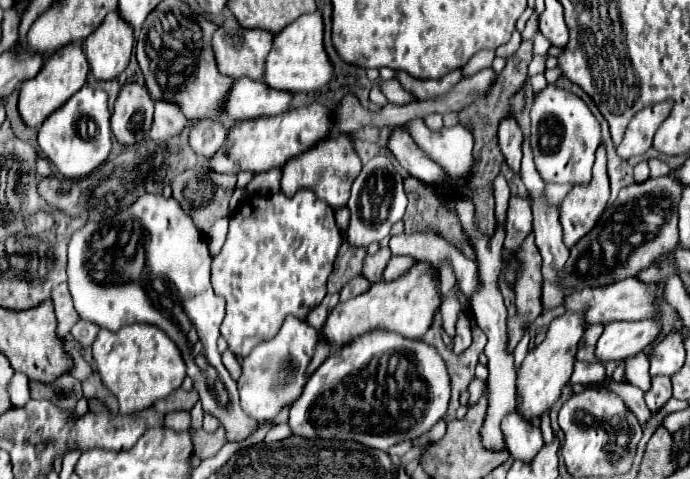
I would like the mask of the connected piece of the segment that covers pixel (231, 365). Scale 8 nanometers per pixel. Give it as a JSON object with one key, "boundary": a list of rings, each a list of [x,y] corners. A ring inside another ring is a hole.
{"boundary":[[[226,350],[226,352],[222,352],[222,362],[228,368],[228,372],[232,374],[232,378],[238,380],[240,378],[240,362],[236,360],[236,356],[230,350]]]}

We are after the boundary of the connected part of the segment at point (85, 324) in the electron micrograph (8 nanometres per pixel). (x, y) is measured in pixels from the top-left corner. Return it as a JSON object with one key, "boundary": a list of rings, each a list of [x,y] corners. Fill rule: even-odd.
{"boundary":[[[80,320],[80,322],[74,324],[74,328],[72,328],[70,332],[72,332],[72,336],[74,336],[82,346],[92,346],[98,330],[100,330],[98,324],[88,322],[88,320]]]}

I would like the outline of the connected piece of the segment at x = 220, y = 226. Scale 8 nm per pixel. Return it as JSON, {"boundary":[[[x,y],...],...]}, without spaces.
{"boundary":[[[218,220],[218,222],[214,224],[214,228],[206,234],[212,254],[218,254],[218,252],[220,252],[222,244],[224,244],[224,240],[226,240],[226,232],[228,232],[228,220]]]}

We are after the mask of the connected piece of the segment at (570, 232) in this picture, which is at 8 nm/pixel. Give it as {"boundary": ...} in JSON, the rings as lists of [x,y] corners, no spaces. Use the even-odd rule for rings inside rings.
{"boundary":[[[600,144],[598,146],[598,152],[596,152],[596,162],[594,162],[594,170],[592,170],[592,180],[588,182],[588,184],[576,184],[576,186],[572,186],[572,190],[568,192],[568,196],[562,200],[562,204],[560,204],[560,220],[562,220],[562,232],[564,232],[564,244],[568,246],[568,248],[572,248],[586,232],[590,232],[592,228],[594,228],[594,224],[598,222],[596,220],[596,216],[600,216],[602,212],[604,212],[604,208],[606,206],[602,206],[600,202],[600,196],[606,196],[606,202],[608,202],[608,196],[610,196],[610,180],[608,180],[608,172],[606,172],[606,146],[604,144]]]}

